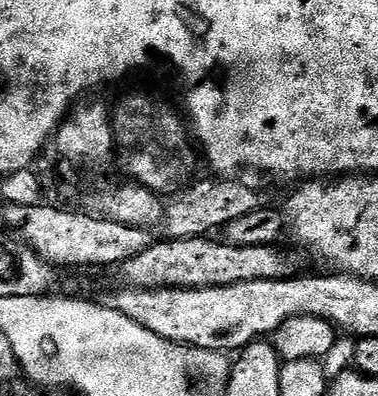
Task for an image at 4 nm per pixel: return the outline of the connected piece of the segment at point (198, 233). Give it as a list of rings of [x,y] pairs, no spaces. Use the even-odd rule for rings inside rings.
[[[223,180],[219,182],[199,182],[196,186],[188,185],[186,188],[180,189],[178,193],[168,201],[165,206],[165,213],[161,223],[162,229],[167,229],[166,237],[173,238],[202,238],[210,235],[210,230],[218,228],[226,228],[230,222],[237,220],[241,216],[245,216],[254,210],[264,209],[268,205],[267,198],[263,194],[255,194],[255,190],[251,186],[246,186],[243,182],[227,182],[231,180]]]

